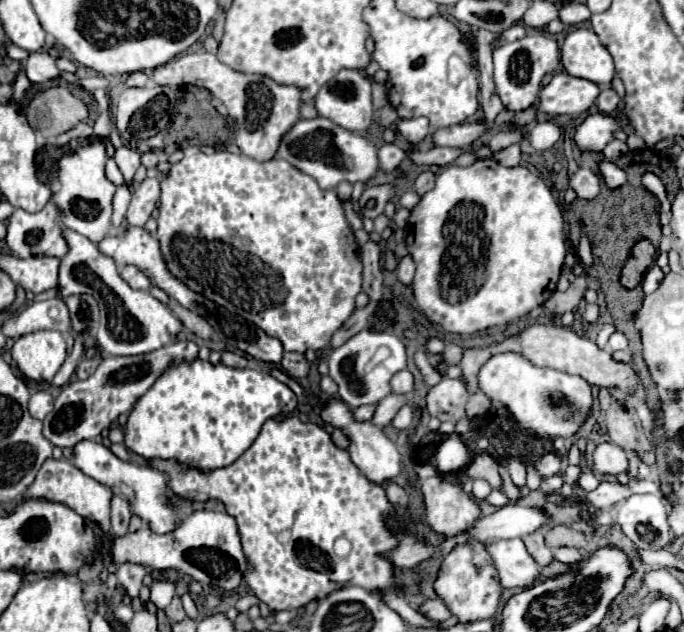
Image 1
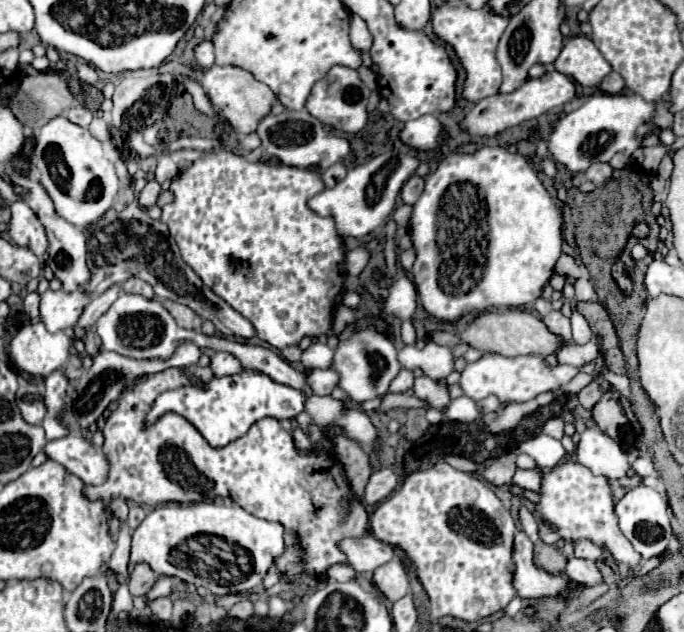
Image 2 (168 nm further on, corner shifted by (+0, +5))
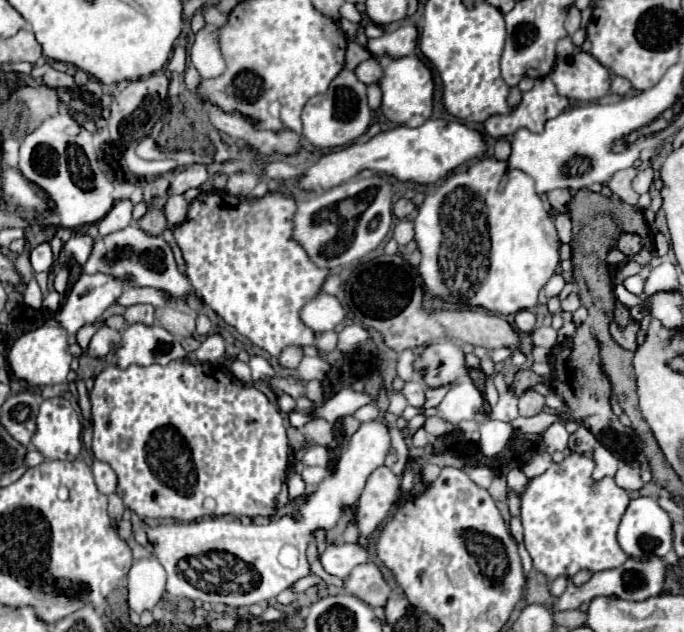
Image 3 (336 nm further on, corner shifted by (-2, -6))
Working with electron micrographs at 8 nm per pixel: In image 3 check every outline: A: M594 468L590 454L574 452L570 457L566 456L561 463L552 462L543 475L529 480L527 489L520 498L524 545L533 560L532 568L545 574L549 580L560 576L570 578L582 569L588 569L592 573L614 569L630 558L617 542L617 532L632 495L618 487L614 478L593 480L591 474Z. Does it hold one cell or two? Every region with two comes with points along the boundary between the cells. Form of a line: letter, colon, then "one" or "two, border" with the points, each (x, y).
A: one

